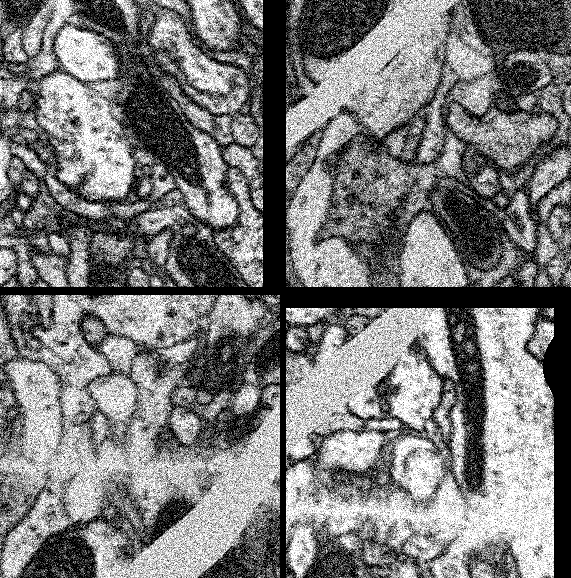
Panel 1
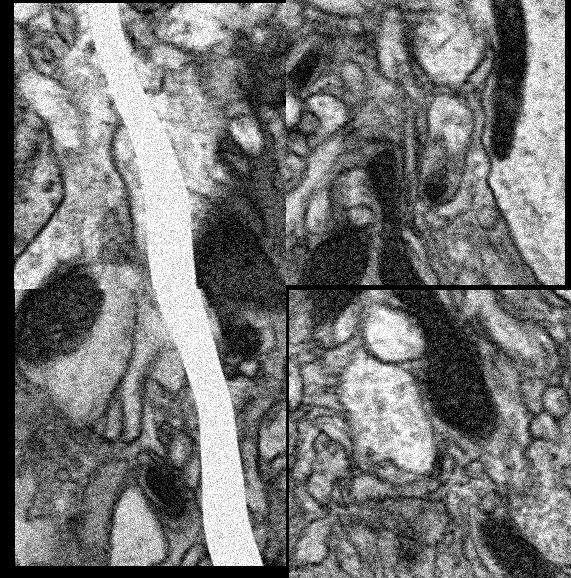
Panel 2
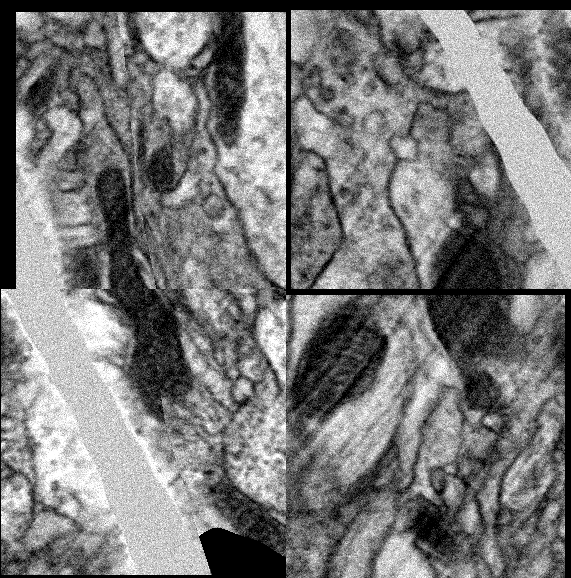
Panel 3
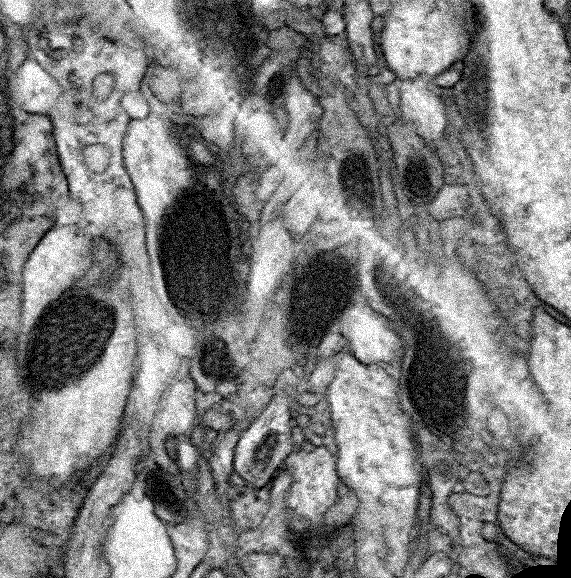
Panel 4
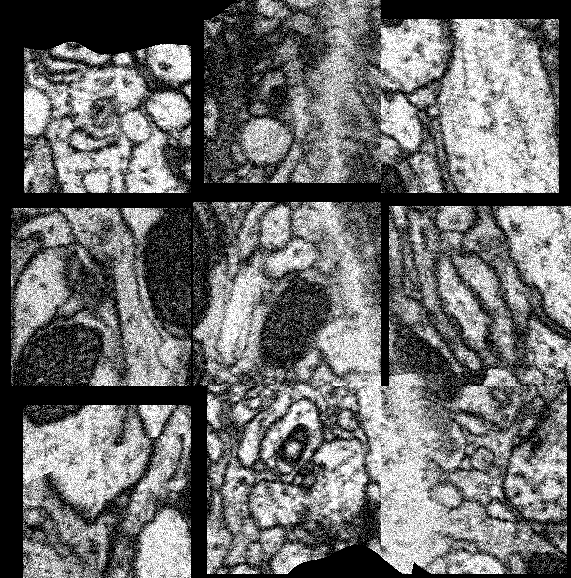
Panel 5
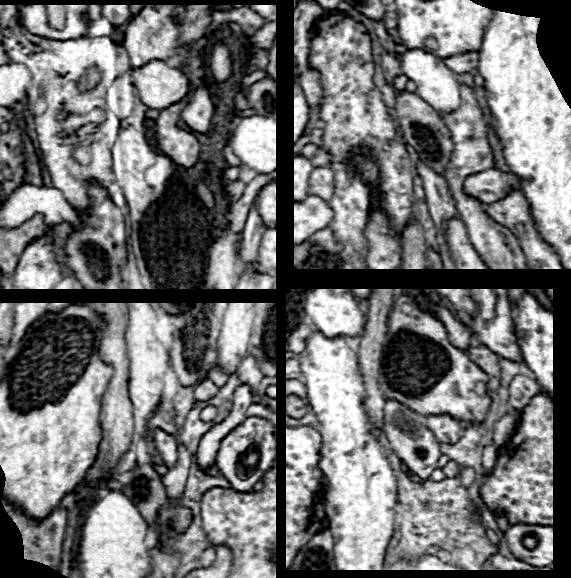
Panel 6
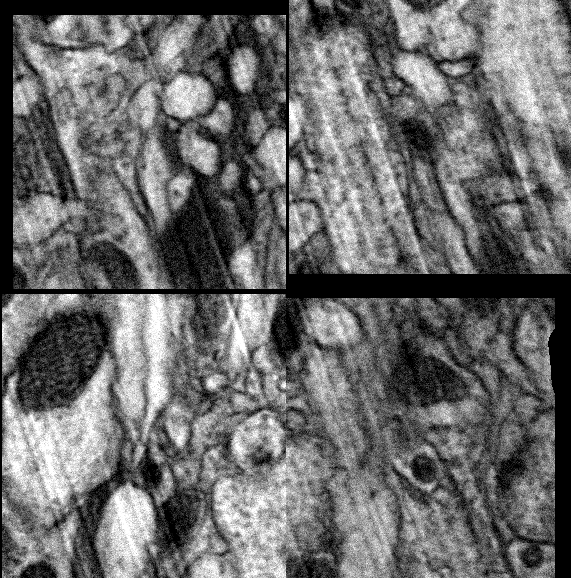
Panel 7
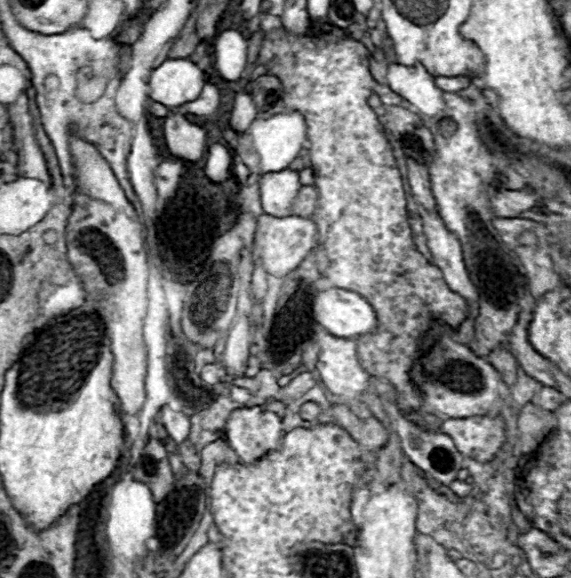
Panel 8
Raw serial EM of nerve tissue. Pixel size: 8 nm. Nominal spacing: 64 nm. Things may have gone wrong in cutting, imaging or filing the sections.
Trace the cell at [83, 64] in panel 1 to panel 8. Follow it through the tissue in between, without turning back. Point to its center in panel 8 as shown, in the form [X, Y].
[343, 313]

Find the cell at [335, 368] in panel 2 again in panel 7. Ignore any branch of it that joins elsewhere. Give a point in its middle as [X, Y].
[290, 389]

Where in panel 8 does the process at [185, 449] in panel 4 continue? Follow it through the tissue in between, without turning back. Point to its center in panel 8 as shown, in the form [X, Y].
[178, 424]

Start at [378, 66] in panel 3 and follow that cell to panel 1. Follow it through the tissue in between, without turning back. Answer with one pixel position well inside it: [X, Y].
[94, 331]

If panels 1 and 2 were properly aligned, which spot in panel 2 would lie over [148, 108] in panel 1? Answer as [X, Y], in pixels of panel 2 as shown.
[456, 381]

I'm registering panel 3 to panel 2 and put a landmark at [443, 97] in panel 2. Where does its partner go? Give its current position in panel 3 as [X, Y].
[167, 83]

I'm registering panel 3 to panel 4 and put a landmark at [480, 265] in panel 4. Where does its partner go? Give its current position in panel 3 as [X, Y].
[217, 253]

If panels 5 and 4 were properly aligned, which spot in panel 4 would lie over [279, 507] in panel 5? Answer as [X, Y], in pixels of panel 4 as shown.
[252, 513]

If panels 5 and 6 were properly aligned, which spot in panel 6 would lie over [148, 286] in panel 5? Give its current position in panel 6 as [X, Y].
[144, 263]

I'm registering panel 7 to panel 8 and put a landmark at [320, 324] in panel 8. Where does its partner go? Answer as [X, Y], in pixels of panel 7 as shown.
[303, 332]

